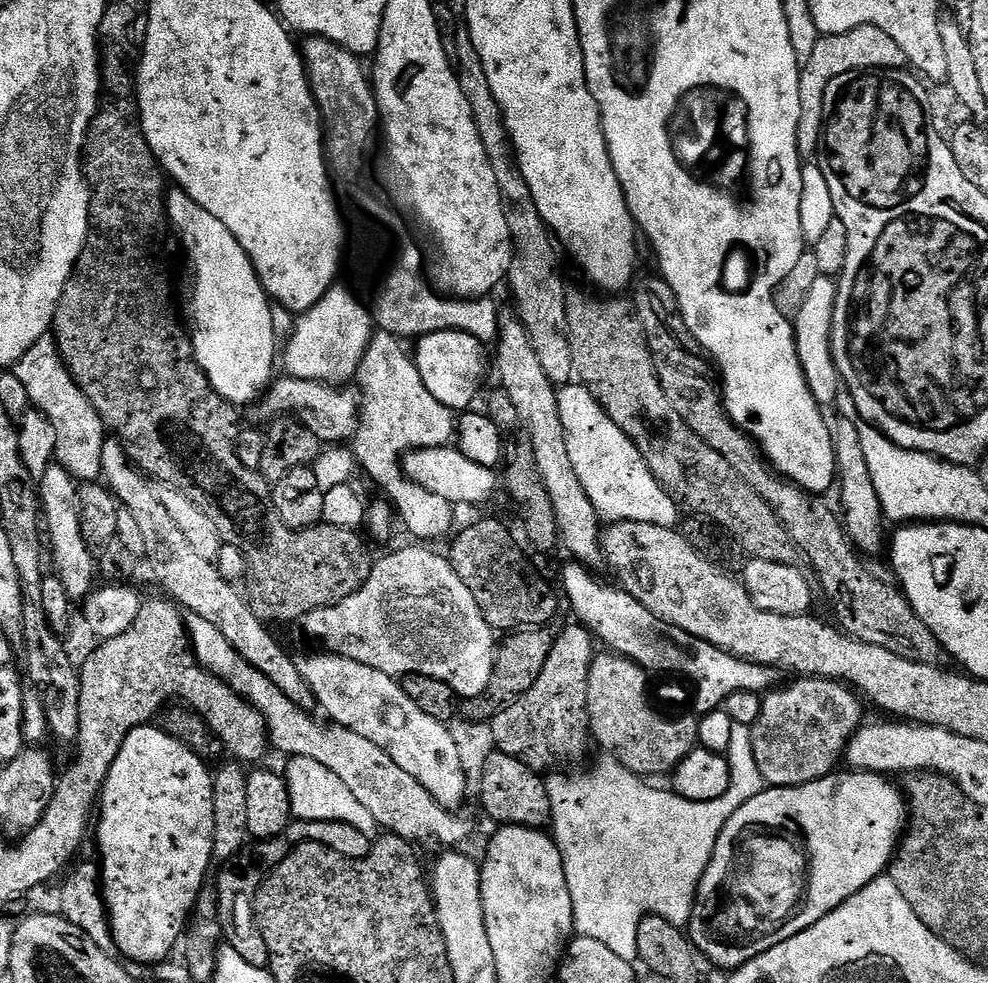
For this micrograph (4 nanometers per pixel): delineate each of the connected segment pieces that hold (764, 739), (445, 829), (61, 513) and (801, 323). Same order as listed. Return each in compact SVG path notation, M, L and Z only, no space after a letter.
M819 676L793 680L796 681L785 688L773 687L761 699L760 712L751 726L754 762L758 762L758 770L762 770L765 785L774 788L793 788L831 776L837 767L836 762L845 755L850 738L862 727L865 719L861 697L847 683Z
M190 612L187 613L186 623L188 637L192 639L192 652L195 654L197 662L208 672L216 675L219 680L229 684L264 719L264 724L268 727L271 747L275 751L277 748L278 751L285 752L285 757L288 758L293 756L314 758L314 762L322 762L322 766L326 766L326 770L338 774L338 778L342 778L342 782L346 782L350 794L354 794L354 798L358 798L358 802L362 802L362 806L366 806L366 810L370 810L374 822L385 833L401 836L403 840L409 842L428 839L437 840L440 844L448 844L444 846L460 846L460 843L471 834L472 824L466 817L459 816L461 814L459 811L440 805L427 792L426 787L422 786L422 783L412 778L410 774L406 774L406 771L402 770L384 750L380 750L369 739L362 738L361 735L352 733L351 730L342 728L333 722L319 724L312 717L311 711L294 706L294 702L290 702L290 698L286 698L286 694L282 694L282 690L278 690L278 686L274 682L270 682L270 678L266 678L266 674L262 674L254 666L248 664L246 658L242 658L242 654L238 654L238 650L234 650L234 646L230 646L230 642L226 642L225 636L213 624L206 622L206 618L198 618L198 614Z
M48 465L46 474L38 477L38 495L42 505L42 520L46 525L46 540L50 545L50 556L56 559L55 571L66 586L66 594L83 598L93 591L92 579L97 579L98 564L82 538L80 525L80 490L75 480L62 465Z
M821 274L810 286L810 292L806 294L806 302L802 302L802 310L794 317L796 349L800 365L814 398L822 406L834 403L839 398L840 392L842 396L842 384L838 379L836 363L832 357L832 315L835 312L837 315L838 312L836 285L837 281L833 277L831 280L828 274Z

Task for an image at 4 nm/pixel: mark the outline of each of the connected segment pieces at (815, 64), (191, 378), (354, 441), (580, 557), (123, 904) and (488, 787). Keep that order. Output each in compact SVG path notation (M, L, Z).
M858 26L854 30L846 30L846 34L834 34L833 36L821 36L818 46L814 46L814 54L810 54L808 60L803 61L800 70L800 85L798 94L802 98L802 118L798 118L798 150L801 157L815 157L820 152L820 133L824 127L824 95L834 82L842 74L850 74L857 70L875 70L877 68L903 69L908 64L906 54L902 54L902 46L886 34L886 30L878 30L878 26Z
M109 99L97 111L96 117L88 126L88 137L84 139L82 167L90 189L88 243L84 245L82 254L62 290L62 298L56 307L56 317L52 319L56 345L60 351L60 356L66 362L66 366L74 378L74 382L80 387L82 394L86 394L86 398L90 398L90 406L94 406L94 410L98 410L105 429L124 445L124 451L128 453L131 463L139 471L151 477L153 481L161 480L159 482L161 485L176 488L182 494L186 494L186 498L190 498L190 502L194 502L194 506L198 506L198 510L202 510L202 514L206 514L206 518L210 518L210 522L214 522L214 530L218 530L221 541L225 544L238 546L238 550L242 550L248 567L247 579L252 580L252 585L246 588L246 599L260 620L271 622L273 625L288 624L291 620L300 622L303 621L305 612L334 606L338 602L350 598L350 594L362 590L366 578L370 578L372 573L374 556L368 553L368 548L364 545L365 537L363 535L360 537L361 533L351 528L339 528L323 522L312 528L286 526L286 522L282 522L282 518L276 513L276 507L272 501L272 489L269 484L260 477L259 471L248 469L239 461L236 443L242 429L241 409L237 405L231 404L226 398L222 398L222 394L218 394L214 390L214 386L210 386L206 374L200 369L196 361L196 355L192 349L192 337L187 327L182 323L181 317L180 320L176 317L176 308L172 305L172 280L168 277L168 264L164 261L164 231L169 231L170 228L166 203L166 183L164 184L166 176L156 161L156 156L150 150L143 130L140 129L138 109L131 99Z
M379 330L373 331L372 340L366 346L364 357L360 363L360 369L356 371L355 383L360 383L358 396L360 399L360 428L350 441L350 449L356 457L359 471L369 476L380 488L388 491L387 499L390 501L395 515L408 527L412 536L417 536L417 541L432 542L428 540L440 540L452 528L453 505L446 502L446 498L435 496L422 486L418 486L404 475L401 467L404 453L413 452L416 448L442 448L453 439L452 418L454 412L438 402L433 394L426 390L422 377L418 372L418 366L411 355L404 353L405 345L396 339L394 334L386 334Z
M504 310L500 313L494 344L496 372L504 383L501 384L502 391L510 398L510 402L514 402L514 410L518 410L518 418L522 418L524 428L534 446L534 458L538 458L538 474L542 474L546 490L550 494L550 502L554 502L559 543L564 543L564 548L572 555L569 557L573 561L596 570L599 564L605 563L604 550L600 547L602 517L596 513L590 498L586 498L586 490L582 490L582 482L578 482L578 474L574 474L574 466L570 466L562 420L558 414L557 385L552 384L550 378L546 378L541 364L538 363L538 354L534 354L534 346L530 346L528 331L525 330L519 315L509 312Z
M152 724L130 730L126 742L122 742L118 750L118 758L114 758L114 766L110 766L104 791L98 797L100 825L97 828L95 825L94 836L96 832L96 840L100 843L98 860L102 865L102 893L108 922L116 951L125 961L153 966L167 961L173 955L172 947L181 943L196 901L205 891L208 867L214 864L212 777L209 765L200 760L198 754Z
M494 751L486 760L478 801L484 807L485 814L497 820L495 823L500 826L517 824L544 830L552 823L552 807L545 777L518 758L510 758L510 754L505 752Z

